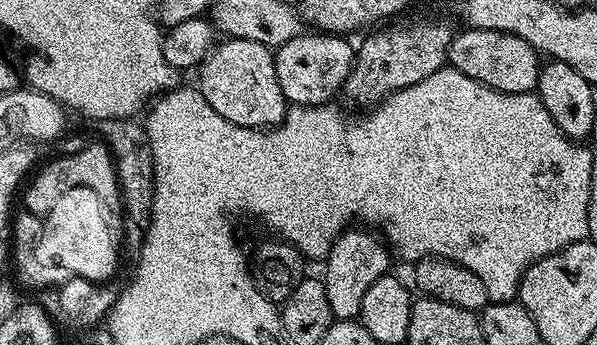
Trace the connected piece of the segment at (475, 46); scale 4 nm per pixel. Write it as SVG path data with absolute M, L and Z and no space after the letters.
M481 28L464 31L454 37L449 47L448 61L452 67L503 93L527 93L536 89L541 60L529 43L509 32L483 31Z

